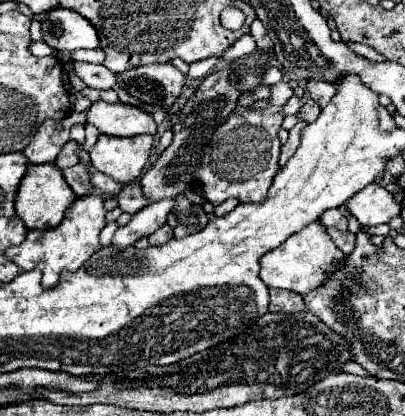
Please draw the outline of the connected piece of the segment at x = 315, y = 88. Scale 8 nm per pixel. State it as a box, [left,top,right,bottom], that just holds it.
[308,81,336,107]

